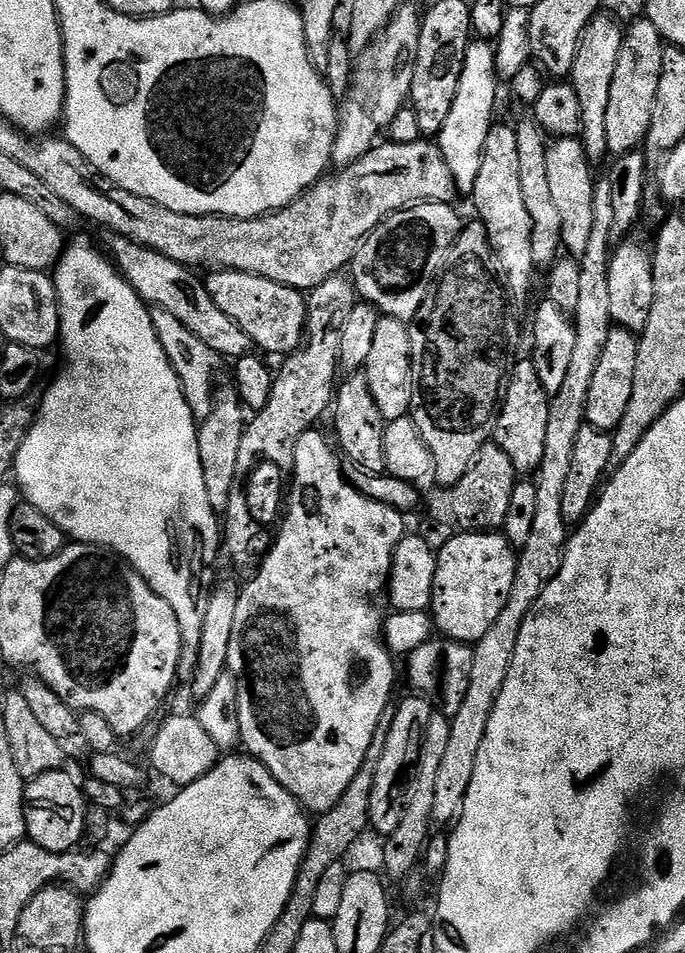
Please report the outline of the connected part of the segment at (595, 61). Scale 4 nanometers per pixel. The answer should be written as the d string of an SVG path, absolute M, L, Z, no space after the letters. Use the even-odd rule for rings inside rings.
M598 14L586 26L580 39L578 54L574 58L570 83L578 94L578 103L582 105L578 139L584 143L588 159L593 162L599 162L603 156L609 155L606 142L606 110L609 109L610 86L613 85L614 70L617 69L624 36L625 29L621 21L608 14Z

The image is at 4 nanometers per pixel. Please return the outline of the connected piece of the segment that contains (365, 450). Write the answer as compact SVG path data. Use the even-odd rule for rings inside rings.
M363 371L353 372L339 381L334 401L335 412L337 436L335 439L347 463L371 474L387 473L386 430L388 426L382 410L378 408L378 402L374 400L374 394L370 392L370 382ZM338 439L340 439L340 444Z

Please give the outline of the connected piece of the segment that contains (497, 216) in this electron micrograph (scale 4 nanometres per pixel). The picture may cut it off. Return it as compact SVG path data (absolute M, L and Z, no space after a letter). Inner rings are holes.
M493 123L490 134L486 134L482 170L478 170L478 182L474 182L470 200L476 203L475 215L488 231L494 260L502 273L507 295L513 301L526 299L532 288L532 275L537 275L538 269L534 263L530 214L526 214L526 205L522 203L522 177L518 174L518 138L511 123Z

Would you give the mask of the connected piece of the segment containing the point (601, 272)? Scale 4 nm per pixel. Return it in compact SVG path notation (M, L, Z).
M604 178L597 183L594 194L594 230L590 233L590 243L586 246L586 254L580 260L578 274L578 306L574 313L576 337L574 338L574 355L570 361L570 371L566 373L561 388L550 396L550 422L546 422L546 454L542 454L542 466L535 473L534 483L538 494L538 507L534 517L534 527L526 546L519 549L516 558L516 573L514 586L510 590L510 598L506 598L506 606L502 606L502 614L498 614L498 622L482 634L482 638L474 645L474 667L470 674L470 690L466 690L466 698L458 714L450 717L450 742L446 742L446 751L438 769L434 782L434 814L433 821L437 825L451 825L464 809L466 790L470 790L470 778L474 778L474 762L478 762L478 750L482 750L482 738L486 738L486 726L494 714L494 706L498 702L498 694L502 694L502 686L506 686L506 674L510 674L510 666L514 662L514 650L518 647L518 634L522 630L522 622L528 620L534 602L546 590L546 586L558 574L564 565L564 550L568 546L570 526L562 518L562 490L566 490L566 478L570 475L570 462L574 462L574 442L578 442L578 430L586 423L586 398L590 394L590 382L594 378L594 370L598 367L598 358L602 358L602 346L606 346L606 338L614 327L610 318L610 274L608 262L610 249L613 247L610 238L610 226L614 226L614 202L610 199L610 182Z

